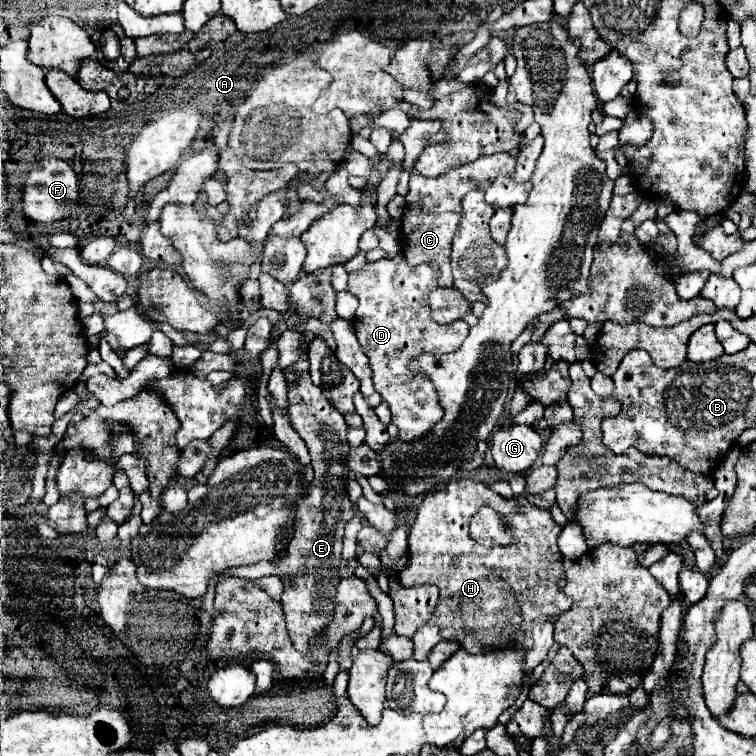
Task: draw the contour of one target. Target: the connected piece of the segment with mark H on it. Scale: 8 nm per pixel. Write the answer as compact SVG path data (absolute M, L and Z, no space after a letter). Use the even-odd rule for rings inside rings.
M452 480L442 490L430 492L416 514L416 520L410 528L408 536L408 558L410 564L398 572L400 584L416 586L416 584L434 584L440 590L440 600L436 612L430 618L430 624L440 628L442 638L458 640L460 646L468 652L486 652L508 644L526 646L526 670L534 670L548 654L554 644L554 622L566 610L570 610L572 600L558 586L558 578L564 576L562 554L558 550L558 534L562 526L558 526L548 510L540 510L532 506L524 496L518 498L502 498L492 492L486 484L476 480ZM482 508L496 508L506 518L508 528L514 530L516 542L500 548L484 548L476 544L468 534L470 518Z

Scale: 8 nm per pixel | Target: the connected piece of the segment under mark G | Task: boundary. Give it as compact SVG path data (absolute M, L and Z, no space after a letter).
M532 426L500 428L492 434L490 452L496 466L510 474L530 470L542 450L542 436Z

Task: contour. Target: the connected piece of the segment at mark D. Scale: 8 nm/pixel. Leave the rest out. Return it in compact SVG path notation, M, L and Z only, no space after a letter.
M402 256L392 260L382 258L348 276L350 294L360 302L352 326L360 346L370 358L374 386L388 402L392 422L398 426L402 442L426 436L444 416L436 390L426 390L426 378L422 374L414 374L408 364L424 352L454 352L468 336L468 324L462 320L458 324L438 324L432 320L428 296L438 286L438 278L440 268L436 264L420 264L412 268Z

